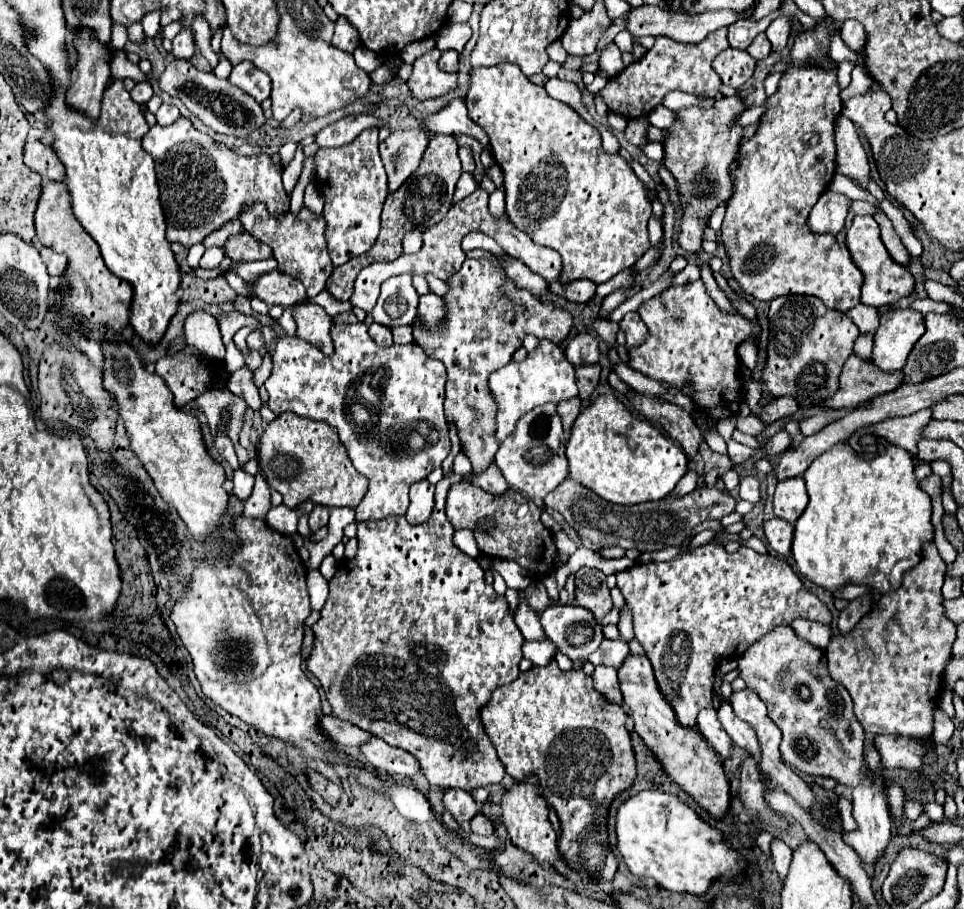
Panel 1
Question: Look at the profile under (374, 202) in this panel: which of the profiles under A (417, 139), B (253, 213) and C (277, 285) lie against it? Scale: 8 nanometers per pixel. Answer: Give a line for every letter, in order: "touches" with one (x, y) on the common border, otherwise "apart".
A: touches (383, 167)
B: touches (326, 240)
C: apart

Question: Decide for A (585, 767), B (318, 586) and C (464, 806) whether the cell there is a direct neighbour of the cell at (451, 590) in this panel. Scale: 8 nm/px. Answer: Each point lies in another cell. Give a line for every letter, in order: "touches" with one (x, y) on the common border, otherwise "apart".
A: touches (483, 726)
B: touches (327, 596)
C: touches (459, 789)

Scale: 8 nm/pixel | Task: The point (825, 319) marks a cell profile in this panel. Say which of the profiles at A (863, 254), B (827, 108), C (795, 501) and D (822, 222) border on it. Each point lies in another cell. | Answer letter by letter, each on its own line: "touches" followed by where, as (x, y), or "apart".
A: apart
B: touches (810, 295)
C: apart
D: apart

